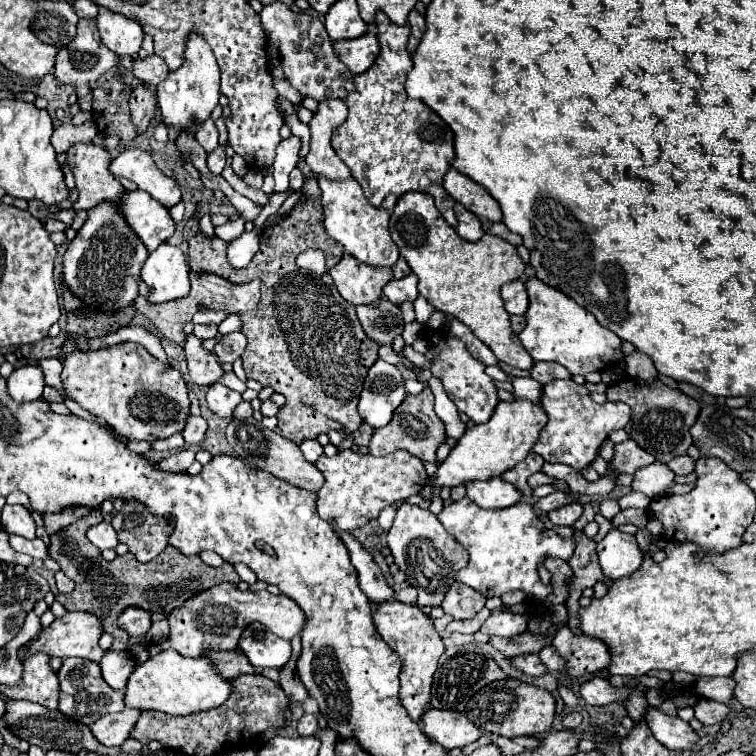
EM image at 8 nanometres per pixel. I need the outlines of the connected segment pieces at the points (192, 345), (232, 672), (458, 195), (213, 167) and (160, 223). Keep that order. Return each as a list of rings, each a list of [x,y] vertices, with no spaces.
[[[195,335],[187,337],[183,351],[187,357],[189,375],[191,375],[193,383],[197,383],[199,387],[209,387],[209,385],[217,383],[217,379],[223,375],[223,369],[217,363],[213,353],[201,349],[201,341]]]
[[[221,651],[221,653],[207,653],[207,657],[213,659],[213,663],[217,663],[217,669],[227,679],[235,679],[235,677],[239,677],[243,673],[255,673],[255,669],[247,663],[245,655],[241,655],[241,653]]]
[[[451,169],[445,175],[443,187],[457,203],[467,207],[471,213],[479,215],[481,219],[487,219],[493,223],[499,223],[503,219],[499,203],[479,183],[473,183],[469,177],[457,173],[457,169]]]
[[[221,145],[217,147],[217,151],[213,151],[213,155],[207,155],[207,167],[213,175],[221,175],[225,167],[225,149]]]
[[[116,177],[127,193],[117,203],[119,213],[135,235],[143,241],[147,251],[155,251],[157,245],[165,243],[173,231],[175,223],[165,207],[161,207],[147,191],[136,189],[137,185],[124,177]]]

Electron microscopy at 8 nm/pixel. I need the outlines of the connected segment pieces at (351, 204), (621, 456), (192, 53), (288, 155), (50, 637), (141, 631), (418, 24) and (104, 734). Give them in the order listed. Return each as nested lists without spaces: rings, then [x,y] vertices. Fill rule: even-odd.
[[[319,177],[319,187],[323,193],[321,201],[325,209],[325,231],[345,247],[345,253],[357,257],[371,267],[393,267],[393,263],[399,259],[399,249],[389,235],[389,217],[397,203],[397,197],[389,195],[383,201],[381,209],[373,207],[365,199],[361,185],[353,177],[345,181],[329,181]]]
[[[627,439],[627,441],[615,445],[615,455],[613,455],[611,467],[617,473],[631,473],[633,475],[637,469],[651,465],[653,461],[655,461],[653,455],[643,451],[633,439]]]
[[[193,33],[185,47],[185,63],[167,75],[163,83],[157,85],[157,105],[161,109],[163,123],[173,127],[177,133],[187,133],[195,137],[201,123],[211,115],[213,107],[219,103],[219,67],[211,47],[203,41],[201,35]]]
[[[293,135],[279,143],[277,157],[273,161],[273,177],[275,177],[275,191],[277,193],[289,189],[289,173],[297,167],[299,149],[301,149],[301,143]]]
[[[69,611],[65,617],[61,619],[55,619],[51,623],[51,627],[43,629],[37,639],[31,639],[27,645],[19,647],[17,651],[17,657],[19,661],[27,659],[29,655],[35,655],[35,653],[45,653],[49,657],[61,657],[61,659],[67,659],[67,657],[83,657],[83,659],[91,659],[95,663],[99,663],[105,655],[105,651],[101,651],[99,647],[99,637],[101,637],[103,629],[101,629],[101,623],[97,623],[97,617],[85,613],[85,611]]]
[[[129,607],[129,611],[123,611],[117,619],[117,625],[125,629],[131,637],[145,637],[151,627],[151,615],[149,611],[141,611],[139,607]]]
[[[411,11],[409,13],[409,27],[411,27],[411,37],[409,37],[409,43],[407,43],[407,51],[413,55],[413,51],[417,49],[423,33],[425,33],[425,17],[419,15],[417,11]]]
[[[125,709],[119,713],[103,715],[97,719],[91,727],[93,735],[107,747],[119,747],[131,737],[131,729],[135,727],[141,711],[137,709]]]

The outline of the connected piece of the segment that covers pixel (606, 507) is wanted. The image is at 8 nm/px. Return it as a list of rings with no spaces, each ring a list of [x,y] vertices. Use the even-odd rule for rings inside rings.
[[[607,499],[600,503],[600,513],[609,520],[611,520],[619,511],[620,507],[616,500]]]

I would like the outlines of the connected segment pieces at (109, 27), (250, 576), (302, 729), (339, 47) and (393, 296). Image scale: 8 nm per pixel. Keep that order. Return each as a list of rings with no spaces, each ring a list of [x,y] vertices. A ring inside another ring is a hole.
[[[99,7],[97,27],[99,27],[105,47],[115,51],[119,57],[137,55],[141,41],[143,41],[143,31],[137,21],[131,21],[127,17],[121,17],[117,13],[111,13]]]
[[[238,563],[233,566],[234,566],[235,571],[238,573],[240,579],[242,581],[245,581],[249,585],[254,584],[258,580],[255,573],[249,567],[247,567],[245,564]]]
[[[305,713],[301,719],[299,719],[299,725],[297,725],[297,731],[299,731],[299,735],[301,737],[311,737],[315,731],[317,731],[317,719],[315,719],[315,715],[309,715],[309,713]]]
[[[369,31],[357,39],[337,41],[333,49],[337,51],[337,57],[349,67],[349,71],[353,71],[353,75],[361,75],[375,63],[381,47],[377,35]]]
[[[409,275],[409,277],[405,277],[405,279],[393,279],[393,281],[389,281],[387,285],[385,285],[385,289],[383,289],[383,293],[385,293],[385,297],[391,301],[391,303],[395,303],[395,305],[401,305],[401,303],[405,303],[405,301],[415,301],[417,299],[417,275]]]

